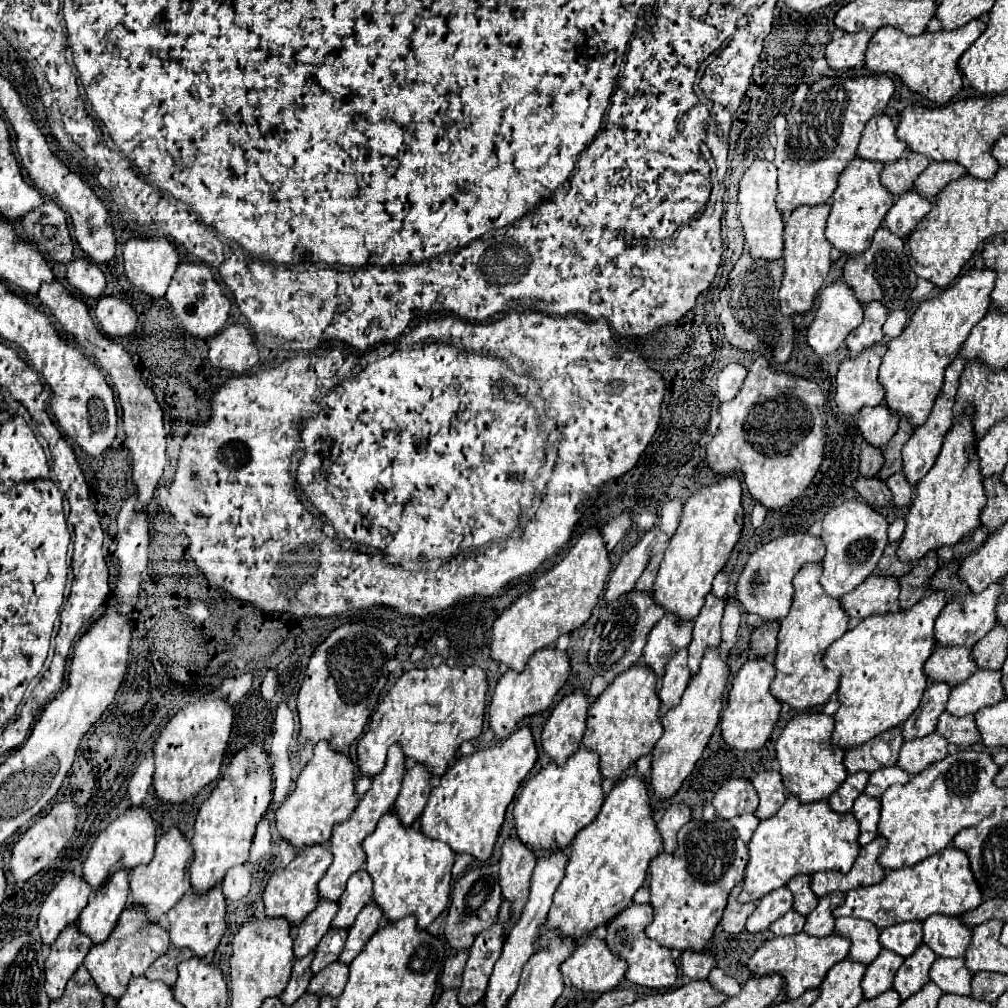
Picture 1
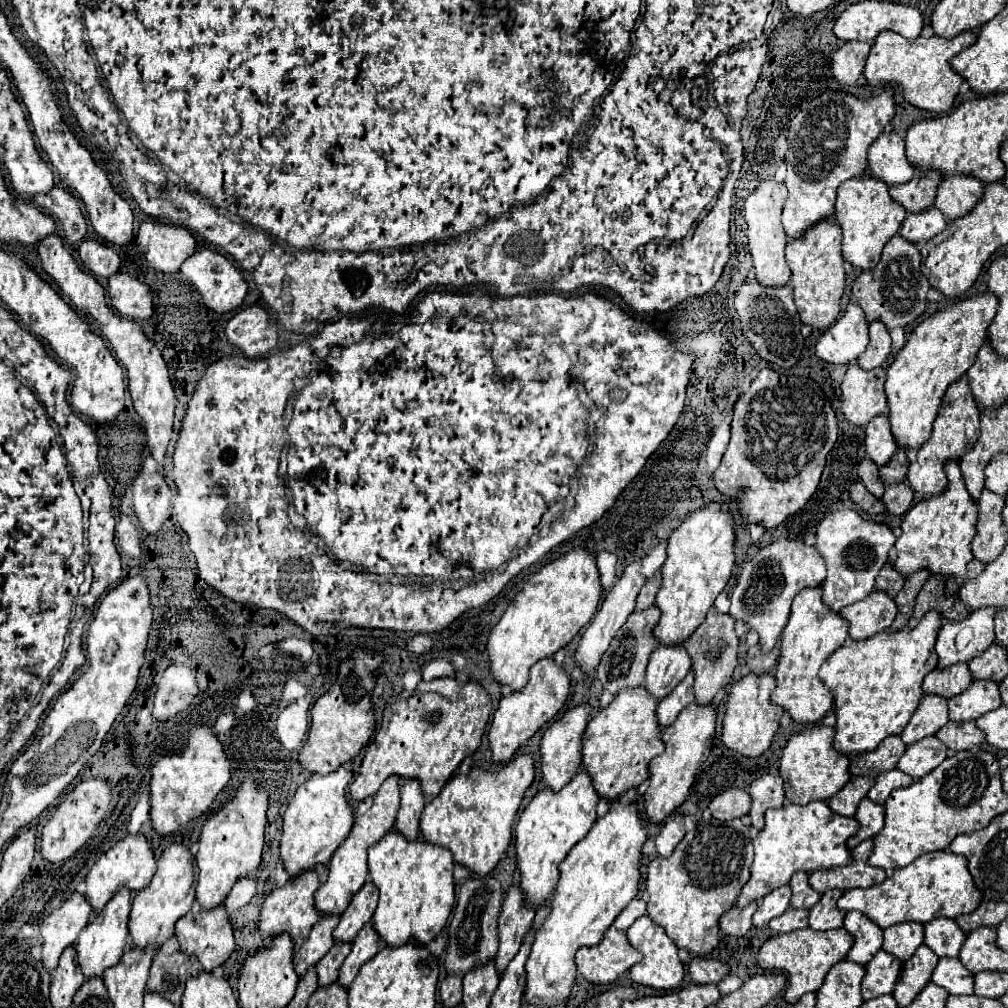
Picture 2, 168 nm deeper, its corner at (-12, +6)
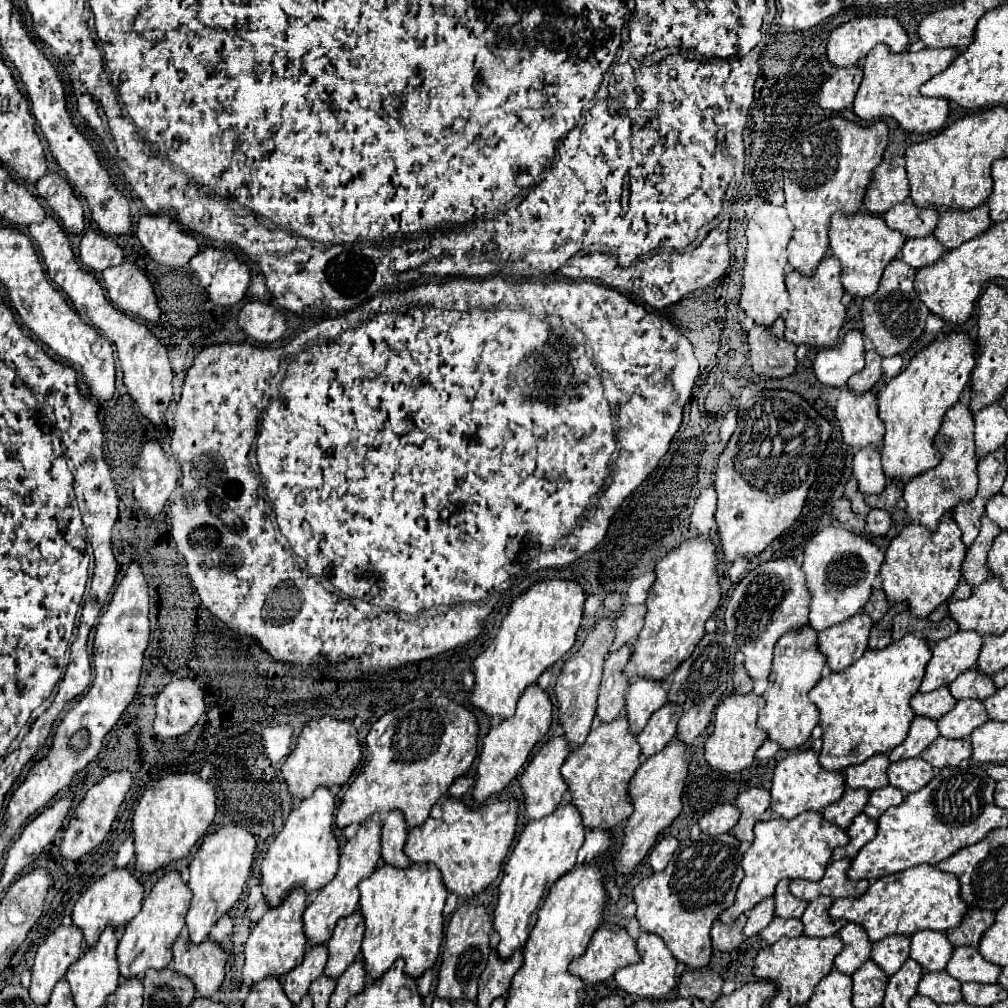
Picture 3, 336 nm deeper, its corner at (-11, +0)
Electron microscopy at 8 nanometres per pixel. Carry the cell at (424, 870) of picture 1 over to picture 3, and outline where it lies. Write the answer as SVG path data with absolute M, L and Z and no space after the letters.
M380 864L370 878L358 884L360 890L360 912L366 922L364 940L362 940L362 962L364 970L372 980L378 980L398 958L406 962L404 970L410 978L418 978L426 970L430 970L440 954L442 944L442 930L444 930L444 918L442 908L446 902L446 886L440 878L440 872L436 866L430 864L410 864L406 870L398 870L394 866Z

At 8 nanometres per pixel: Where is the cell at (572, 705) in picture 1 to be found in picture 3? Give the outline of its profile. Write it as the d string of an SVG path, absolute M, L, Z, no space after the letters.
M554 736L554 738L550 738L550 742L546 742L542 746L542 750L532 758L528 768L520 776L520 788L524 794L524 816L528 820L540 820L540 818L552 814L552 810L556 810L556 806L560 806L562 796L566 792L566 784L562 780L560 768L562 768L562 762L566 760L568 752L570 752L570 746L566 744L566 740L560 736Z

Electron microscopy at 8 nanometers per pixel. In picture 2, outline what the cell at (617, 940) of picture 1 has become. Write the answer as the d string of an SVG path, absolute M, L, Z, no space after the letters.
M641 916L641 918L637 918L631 924L631 928L625 934L627 934L629 944L633 944L633 948L637 948L643 954L643 960L629 970L631 978L635 982L639 982L639 984L653 986L653 988L659 988L659 990L675 990L681 984L683 976L685 976L685 968L683 968L683 964L681 964L681 960L677 956L679 948L663 932L663 928L657 926L657 924L653 924L649 916Z

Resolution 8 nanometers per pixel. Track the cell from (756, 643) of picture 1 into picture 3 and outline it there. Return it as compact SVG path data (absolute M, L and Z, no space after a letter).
M736 664L734 666L734 676L732 676L732 688L734 688L734 692L738 692L738 694L748 694L748 692L752 692L752 688L754 688L754 682L750 680L750 676L746 674L746 668L742 666L742 664Z

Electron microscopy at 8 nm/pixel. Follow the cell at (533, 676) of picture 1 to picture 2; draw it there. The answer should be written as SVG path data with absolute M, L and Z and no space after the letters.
M543 658L531 668L531 676L525 688L519 692L511 692L509 696L501 698L497 712L493 714L493 722L489 728L489 744L493 750L495 762L507 762L515 756L517 748L531 738L543 724L553 720L557 712L563 708L569 696L569 674L565 672L563 664L557 664L553 658Z

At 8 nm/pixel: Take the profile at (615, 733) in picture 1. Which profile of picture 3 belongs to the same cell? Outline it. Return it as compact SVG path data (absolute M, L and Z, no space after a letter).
M616 718L610 724L600 724L582 744L568 754L560 772L570 792L570 802L578 808L582 824L592 830L612 830L632 814L628 802L628 782L640 766L640 750L636 736L630 734L626 718Z

